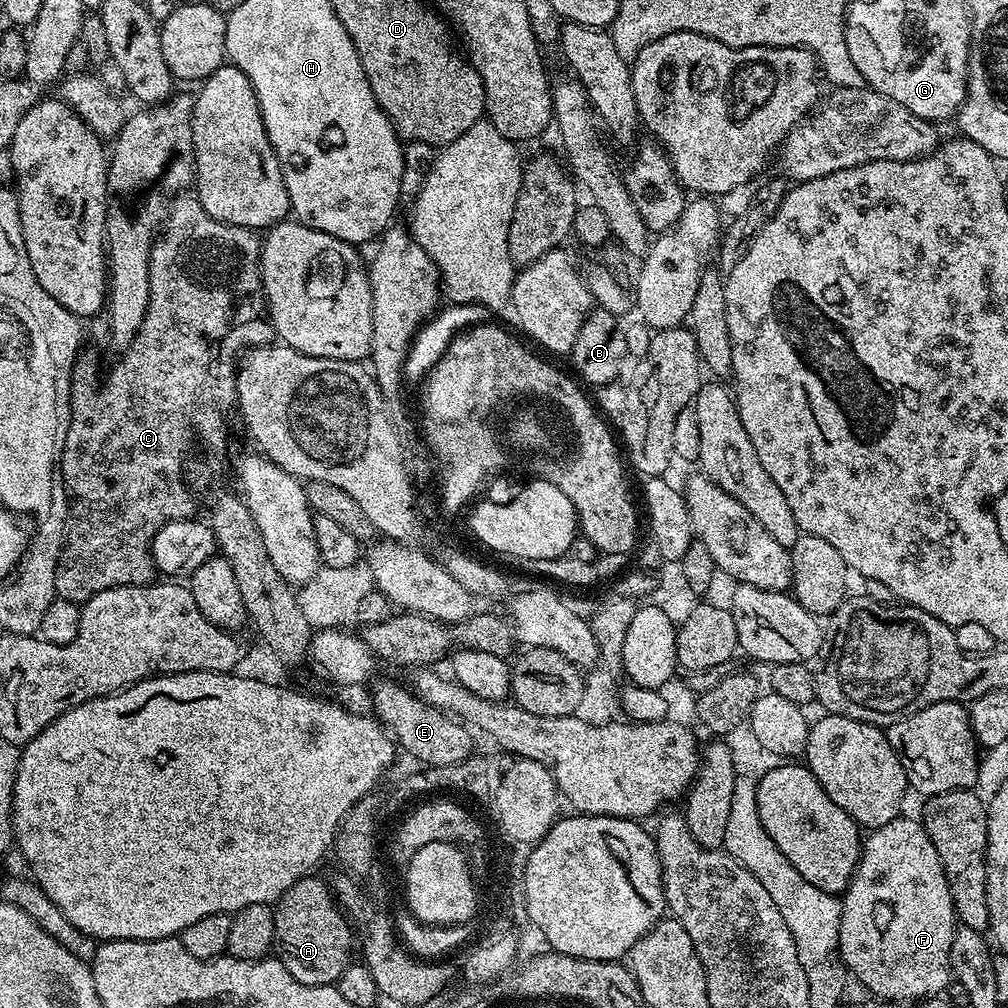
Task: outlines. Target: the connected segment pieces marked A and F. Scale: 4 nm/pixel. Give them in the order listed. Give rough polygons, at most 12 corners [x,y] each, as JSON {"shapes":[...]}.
{"shapes":[[[309,874],[276,901],[274,956],[306,986],[339,980],[354,929]],[[919,819],[871,829],[840,959],[873,997],[950,984],[958,928]]]}

